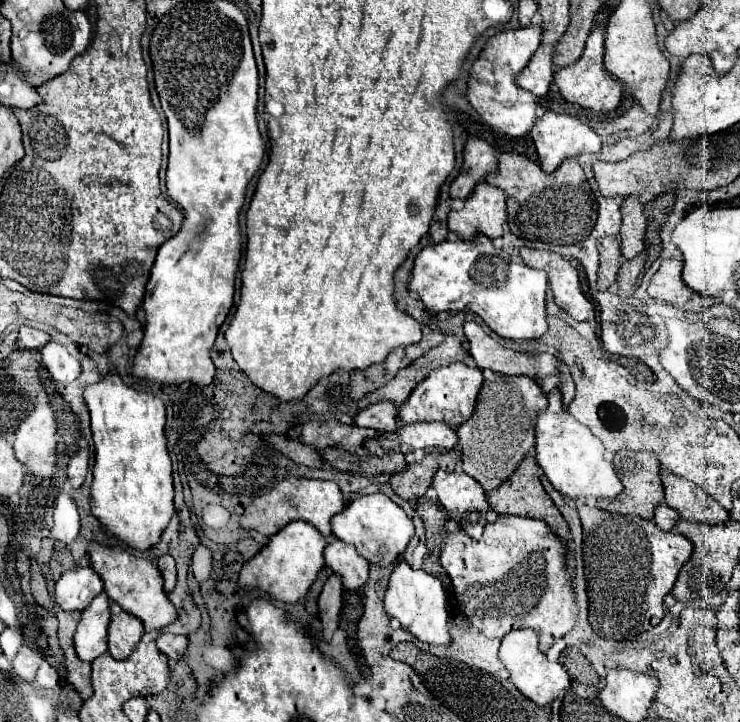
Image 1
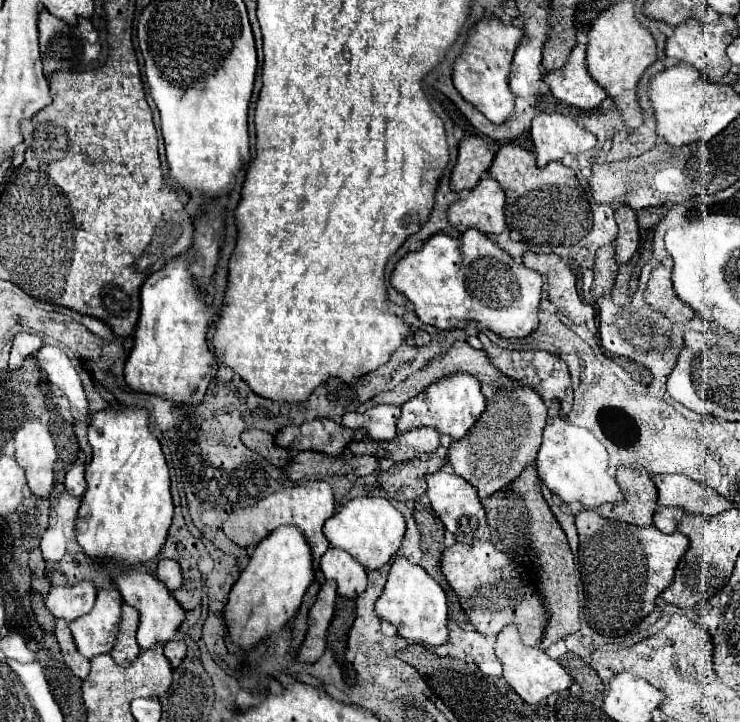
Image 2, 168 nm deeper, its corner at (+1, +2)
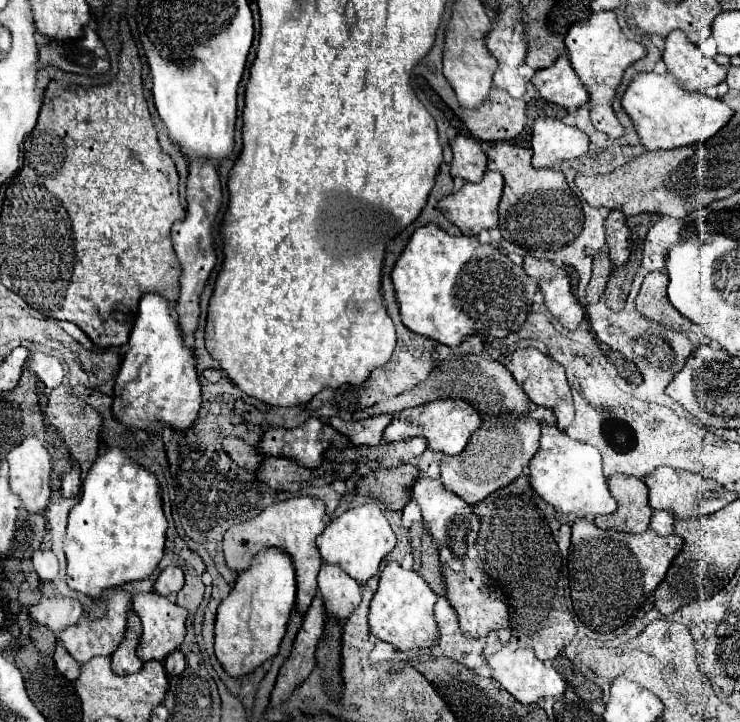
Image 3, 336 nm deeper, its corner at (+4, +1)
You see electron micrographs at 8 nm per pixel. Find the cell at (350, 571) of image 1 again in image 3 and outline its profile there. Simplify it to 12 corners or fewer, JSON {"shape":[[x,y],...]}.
{"shape":[[322,565],[318,597],[338,621],[360,605],[360,585],[338,565]]}

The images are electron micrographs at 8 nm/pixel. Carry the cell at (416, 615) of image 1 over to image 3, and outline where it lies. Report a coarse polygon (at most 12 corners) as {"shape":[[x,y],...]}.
{"shape":[[388,563],[370,633],[398,651],[438,645],[436,593]]}

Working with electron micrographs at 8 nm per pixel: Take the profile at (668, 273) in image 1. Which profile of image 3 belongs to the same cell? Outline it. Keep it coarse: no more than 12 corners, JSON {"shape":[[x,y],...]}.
{"shape":[[664,271],[648,273],[636,311],[664,329],[690,331],[666,297]]}

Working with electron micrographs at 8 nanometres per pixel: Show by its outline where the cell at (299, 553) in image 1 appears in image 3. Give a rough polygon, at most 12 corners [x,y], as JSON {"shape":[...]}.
{"shape":[[262,551],[216,615],[238,679],[270,661],[296,599],[292,561]]}

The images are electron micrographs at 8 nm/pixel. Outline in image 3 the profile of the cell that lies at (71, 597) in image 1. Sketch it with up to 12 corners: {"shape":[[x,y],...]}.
{"shape":[[42,597],[30,621],[56,633],[78,623],[76,599]]}

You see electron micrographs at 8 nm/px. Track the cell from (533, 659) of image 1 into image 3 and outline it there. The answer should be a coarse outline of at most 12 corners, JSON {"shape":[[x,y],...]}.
{"shape":[[496,633],[484,653],[492,677],[520,703],[562,695],[564,679],[530,649]]}

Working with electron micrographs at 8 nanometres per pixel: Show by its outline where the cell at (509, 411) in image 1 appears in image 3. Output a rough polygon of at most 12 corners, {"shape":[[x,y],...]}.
{"shape":[[484,419],[440,483],[468,505],[522,475],[540,423]]}

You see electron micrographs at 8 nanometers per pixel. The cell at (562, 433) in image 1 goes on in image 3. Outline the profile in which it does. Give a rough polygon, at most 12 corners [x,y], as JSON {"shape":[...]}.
{"shape":[[546,411],[532,489],[558,513],[616,511],[600,453]]}

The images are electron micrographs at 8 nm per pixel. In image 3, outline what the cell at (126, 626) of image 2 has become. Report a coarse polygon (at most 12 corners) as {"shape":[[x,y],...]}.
{"shape":[[130,611],[128,633],[112,655],[116,675],[142,669],[134,653],[142,635],[140,619]]}

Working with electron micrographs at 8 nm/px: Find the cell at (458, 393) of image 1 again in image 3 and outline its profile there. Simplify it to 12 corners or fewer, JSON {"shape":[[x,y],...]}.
{"shape":[[432,401],[400,411],[384,429],[394,443],[424,437],[458,455],[480,423],[466,401]]}

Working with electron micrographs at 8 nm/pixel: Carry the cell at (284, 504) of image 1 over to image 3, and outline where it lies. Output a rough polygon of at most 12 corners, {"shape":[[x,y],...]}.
{"shape":[[292,497],[224,535],[226,565],[242,573],[268,547],[296,571],[296,609],[318,591],[314,541],[324,503]]}

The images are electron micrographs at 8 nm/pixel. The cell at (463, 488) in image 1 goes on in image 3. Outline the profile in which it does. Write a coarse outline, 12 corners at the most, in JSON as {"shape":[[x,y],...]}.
{"shape":[[418,477],[412,499],[430,535],[454,555],[478,537],[478,517],[438,479]]}

